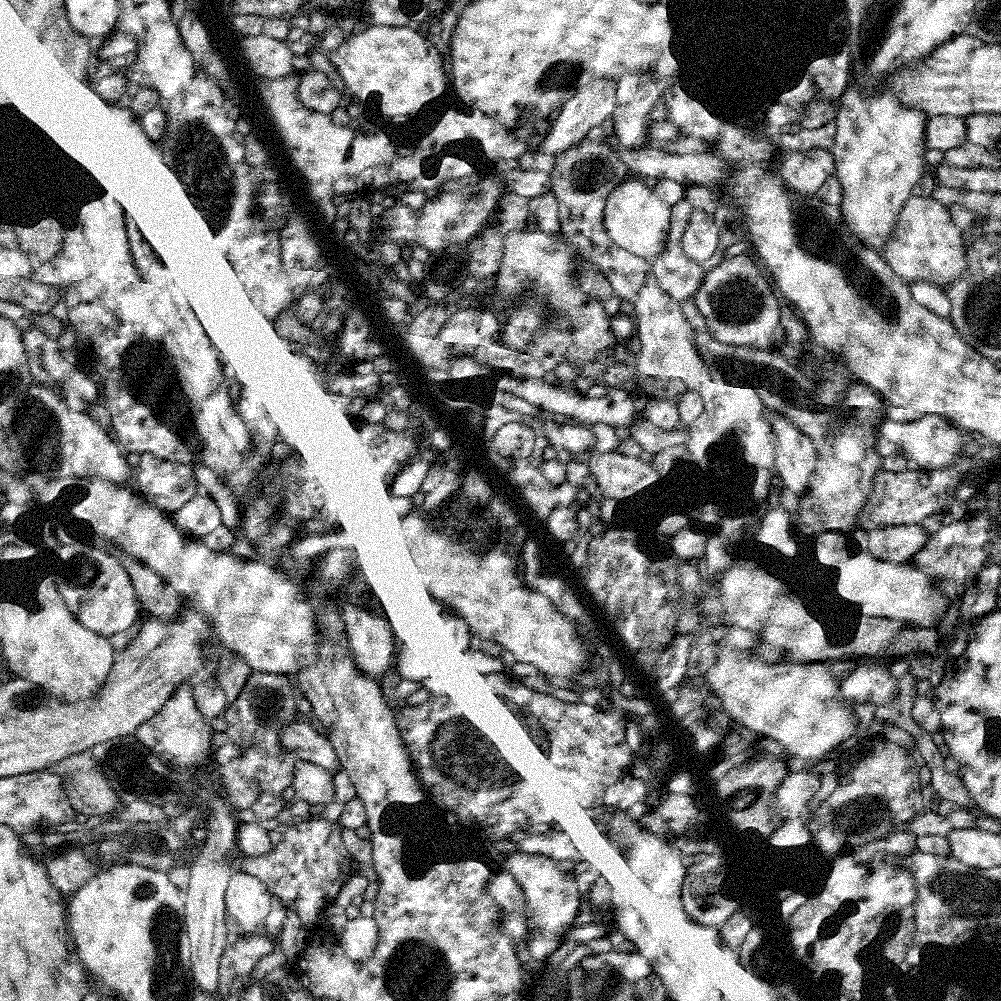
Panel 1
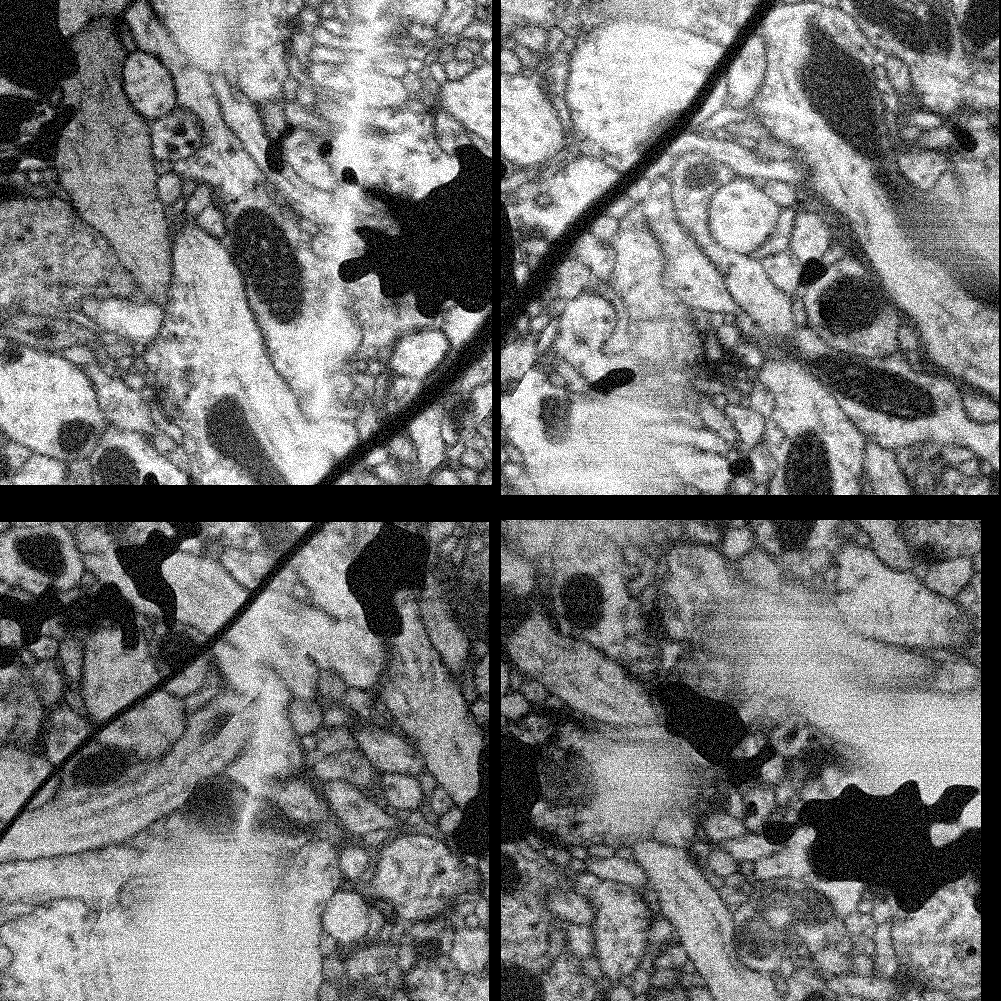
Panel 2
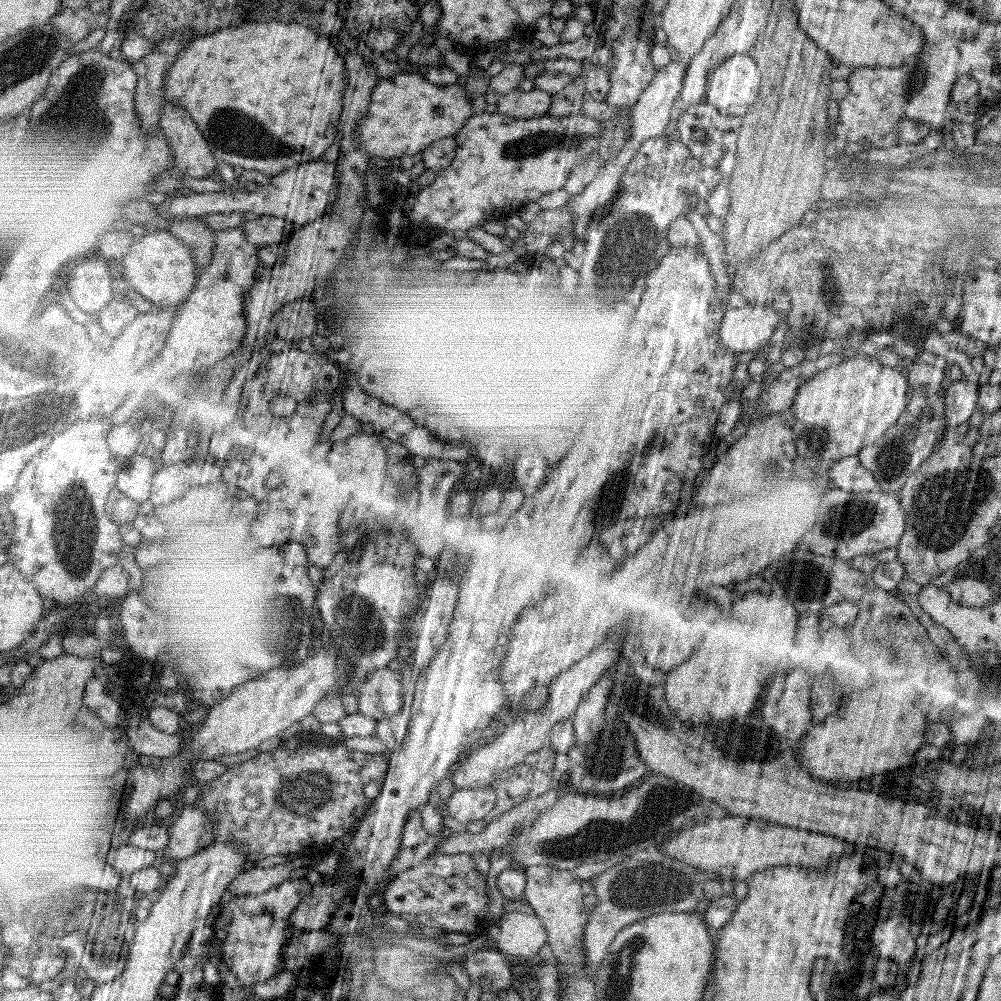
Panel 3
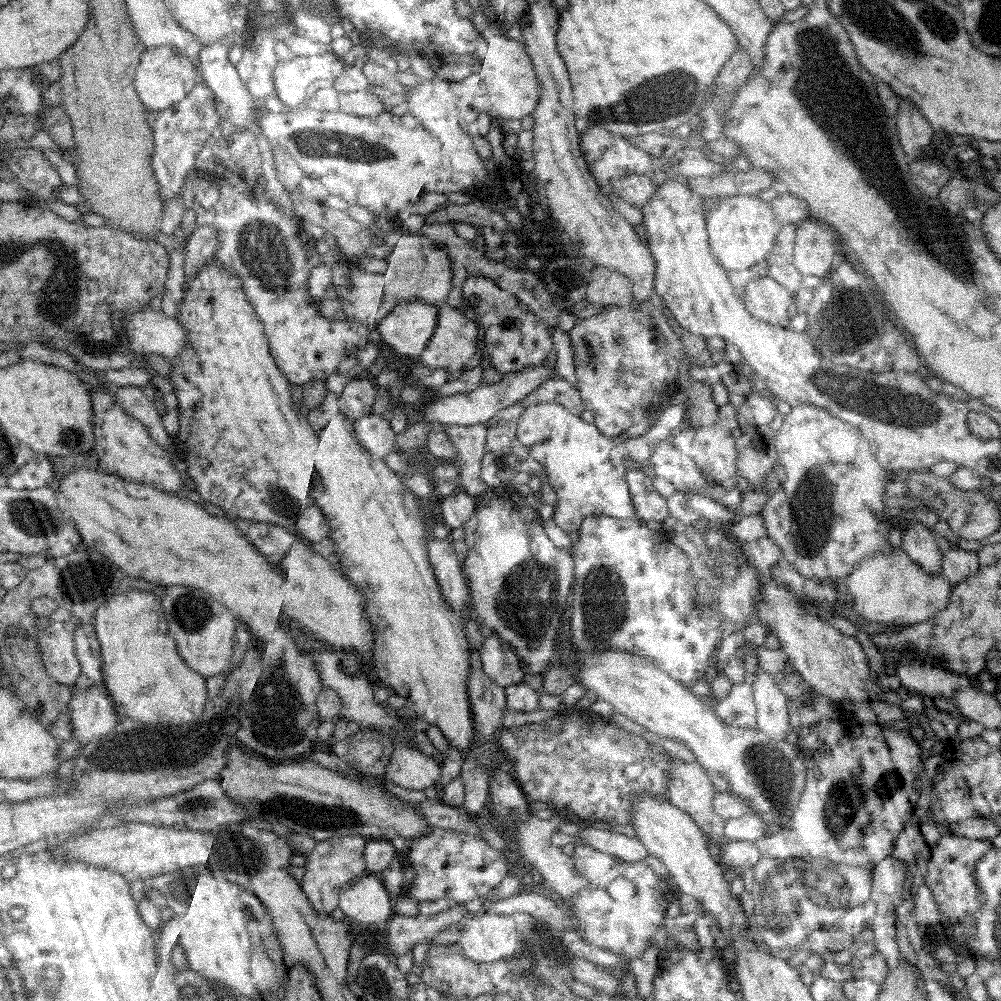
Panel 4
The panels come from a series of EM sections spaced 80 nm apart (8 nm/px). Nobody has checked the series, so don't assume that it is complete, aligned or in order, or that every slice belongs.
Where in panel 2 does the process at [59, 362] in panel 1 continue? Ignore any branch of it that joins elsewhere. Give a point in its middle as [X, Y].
[123, 407]

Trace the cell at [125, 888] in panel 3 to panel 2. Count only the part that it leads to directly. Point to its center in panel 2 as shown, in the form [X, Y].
[751, 848]

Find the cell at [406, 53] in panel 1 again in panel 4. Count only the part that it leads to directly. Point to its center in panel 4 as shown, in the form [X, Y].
[495, 76]

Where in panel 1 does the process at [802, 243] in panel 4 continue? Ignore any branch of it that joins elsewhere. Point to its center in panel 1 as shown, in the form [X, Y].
[700, 242]

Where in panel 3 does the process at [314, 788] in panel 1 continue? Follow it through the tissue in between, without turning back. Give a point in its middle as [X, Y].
[468, 804]

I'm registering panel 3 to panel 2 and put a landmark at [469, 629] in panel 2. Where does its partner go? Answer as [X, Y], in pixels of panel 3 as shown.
[400, 649]

